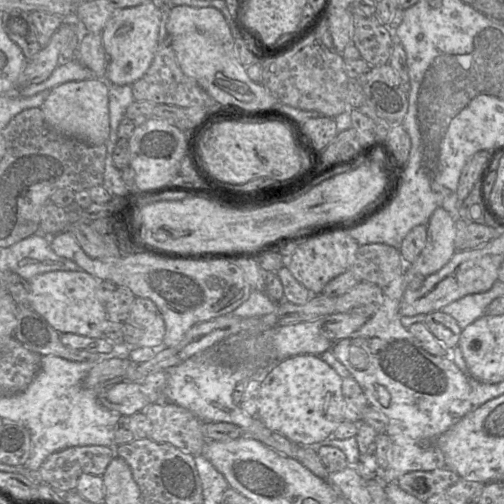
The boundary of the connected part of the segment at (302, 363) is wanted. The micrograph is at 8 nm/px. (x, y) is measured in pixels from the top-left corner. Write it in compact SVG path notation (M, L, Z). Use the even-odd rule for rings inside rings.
M298 355L275 364L260 382L257 418L300 446L318 449L344 419L343 379L319 355Z

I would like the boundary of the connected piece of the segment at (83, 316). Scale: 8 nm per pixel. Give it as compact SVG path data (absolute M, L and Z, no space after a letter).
M49 271L29 281L29 305L60 334L104 337L107 313L98 297L98 280L85 271Z

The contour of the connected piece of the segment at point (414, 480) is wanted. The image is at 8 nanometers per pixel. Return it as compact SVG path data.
M443 468L433 471L408 472L397 479L395 483L403 491L426 502L433 495L445 493L459 479L461 478L458 474Z

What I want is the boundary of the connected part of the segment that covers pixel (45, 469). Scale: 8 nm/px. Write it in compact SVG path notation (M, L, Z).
M70 447L51 454L38 470L39 480L56 492L75 491L80 475L102 476L115 457L114 447Z

